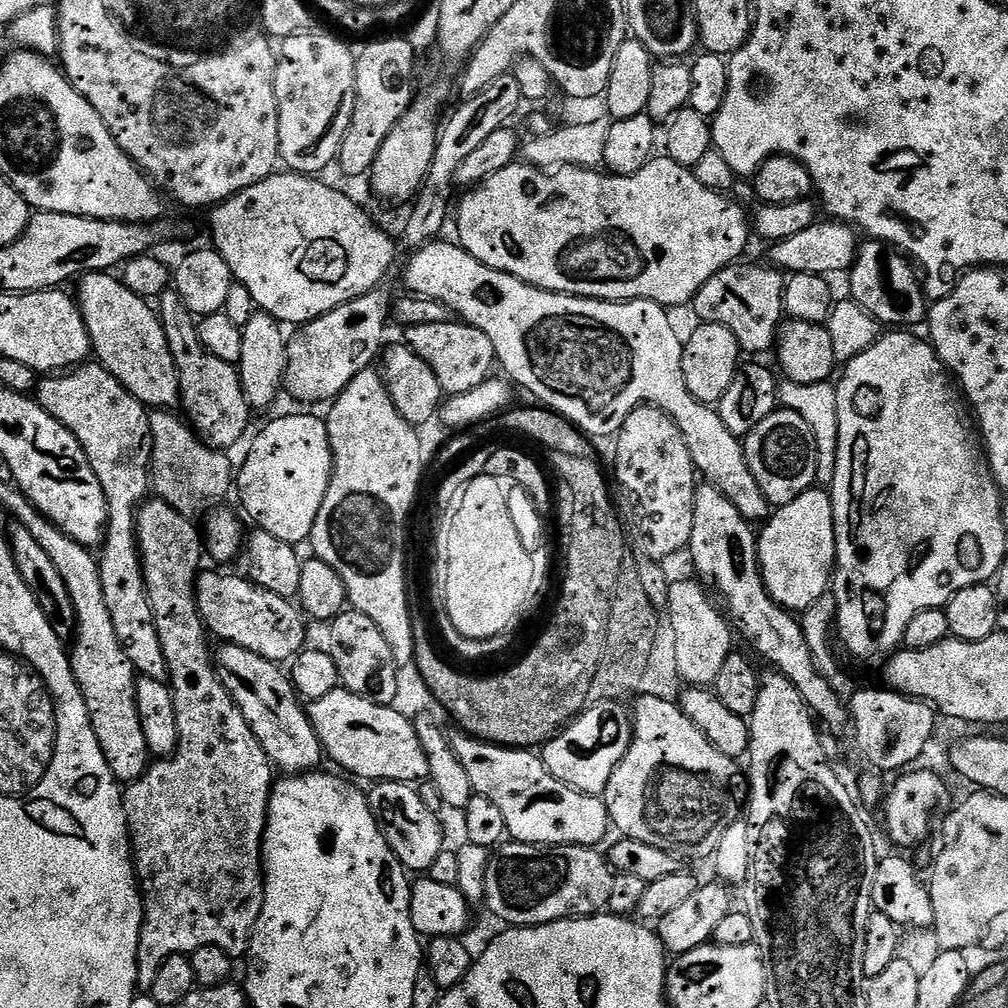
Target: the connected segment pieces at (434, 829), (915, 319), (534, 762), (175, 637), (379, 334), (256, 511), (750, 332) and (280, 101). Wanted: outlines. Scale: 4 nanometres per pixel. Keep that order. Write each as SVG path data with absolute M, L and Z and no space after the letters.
M381 780L373 783L371 788L367 793L368 805L378 822L378 826L382 830L382 834L386 838L386 842L390 846L390 850L394 850L398 862L409 873L427 873L428 868L434 866L434 858L438 858L438 854L445 851L446 848L446 844L444 844L444 828L440 825L439 820L441 817L437 813L432 812L430 806L426 806L426 802L422 802L419 791L412 784L403 784L393 780Z
M865 239L856 253L856 263L850 269L851 299L866 310L880 326L923 325L930 311L930 301L924 295L921 273L917 265L899 250L893 250L880 240Z
M456 734L451 737L452 749L457 758L462 762L462 766L466 766L466 774L470 774L470 782L472 783L473 793L477 796L485 796L490 798L490 802L494 802L494 806L498 806L498 810L502 810L502 818L506 818L506 833L517 844L539 844L541 846L555 846L558 844L577 844L583 848L591 848L600 846L607 834L608 828L610 832L610 821L608 818L608 807L604 805L603 799L599 796L591 796L590 794L582 794L578 790L574 790L570 786L566 786L562 782L558 782L558 778L554 778L550 774L550 770L544 765L543 759L535 751L521 750L518 748L499 748L497 744L485 744L483 740L473 740L467 734Z
M159 498L145 500L136 513L136 547L140 550L140 566L144 570L154 626L158 626L158 642L162 642L162 654L166 658L174 714L178 714L175 752L149 763L147 770L122 792L136 878L144 897L136 975L136 987L144 994L151 993L162 962L171 956L191 954L202 946L218 946L228 956L243 957L264 901L262 853L274 766L216 673L214 648L208 645L210 633L196 605L196 577L202 571L200 559L205 559L206 549L201 529L192 523L189 517Z
M383 287L338 306L325 316L303 325L296 337L287 341L288 363L284 366L285 393L304 404L331 402L359 372L373 367L385 347L384 327L390 324L394 296Z
M290 414L266 425L253 440L236 474L236 494L261 531L300 546L311 537L332 474L333 452L327 421L312 414Z
M745 262L737 263L731 268L723 268L698 294L690 305L700 315L705 324L726 326L734 338L738 338L741 349L748 352L773 351L778 340L778 329L785 319L784 285L786 276L775 266L768 268L751 268Z
M301 31L299 34L288 34L278 44L276 57L276 109L278 110L278 138L280 139L280 159L291 171L297 174L320 174L329 163L335 161L338 150L342 146L342 138L346 138L346 130L350 126L350 118L354 114L354 70L356 58L353 49L348 49L336 36L327 36L324 32Z

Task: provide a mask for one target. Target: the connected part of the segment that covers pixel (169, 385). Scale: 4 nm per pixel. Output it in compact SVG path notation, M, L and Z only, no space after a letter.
M86 272L79 281L80 289L74 292L74 299L80 305L80 312L84 315L88 337L92 343L91 355L105 368L138 402L142 402L145 408L175 409L181 403L180 375L176 369L174 358L170 354L170 346L166 342L164 327L160 321L157 309L152 308L147 299L134 290L130 290L112 272Z

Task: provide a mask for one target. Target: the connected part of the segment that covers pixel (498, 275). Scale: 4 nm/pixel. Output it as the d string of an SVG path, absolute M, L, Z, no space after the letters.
M437 238L432 243L415 249L409 256L412 257L409 258L408 265L404 268L404 284L408 287L405 289L413 296L425 296L427 300L442 302L442 306L446 306L453 317L459 318L463 323L474 326L478 330L482 330L482 334L486 334L486 338L490 338L490 342L494 342L494 350L496 351L499 367L504 367L505 373L503 372L503 375L517 389L525 388L530 395L537 396L540 399L537 401L543 407L552 409L559 416L564 416L575 428L579 428L581 432L592 438L597 438L596 436L615 437L621 426L626 422L626 418L630 418L630 414L635 408L641 407L642 402L645 405L660 408L664 415L669 416L678 426L678 430L690 450L690 458L694 462L697 473L707 483L713 484L718 490L722 490L722 494L726 494L726 498L730 498L730 502L734 502L738 514L742 514L749 522L757 522L756 520L760 520L759 522L767 521L770 515L770 505L766 494L762 494L762 490L750 470L741 437L735 436L730 430L726 430L726 422L722 422L719 411L713 405L698 402L692 397L690 390L686 390L686 378L682 374L684 340L682 336L676 333L676 328L672 325L671 318L668 317L671 316L669 309L665 308L664 305L655 304L652 300L622 300L619 302L614 300L585 300L582 296L563 296L561 292L547 292L541 288L535 288L532 284L522 282L510 274L487 268L486 265L478 262L478 258L474 258L465 248L461 248L459 243L452 242L452 244L447 244L444 238Z

